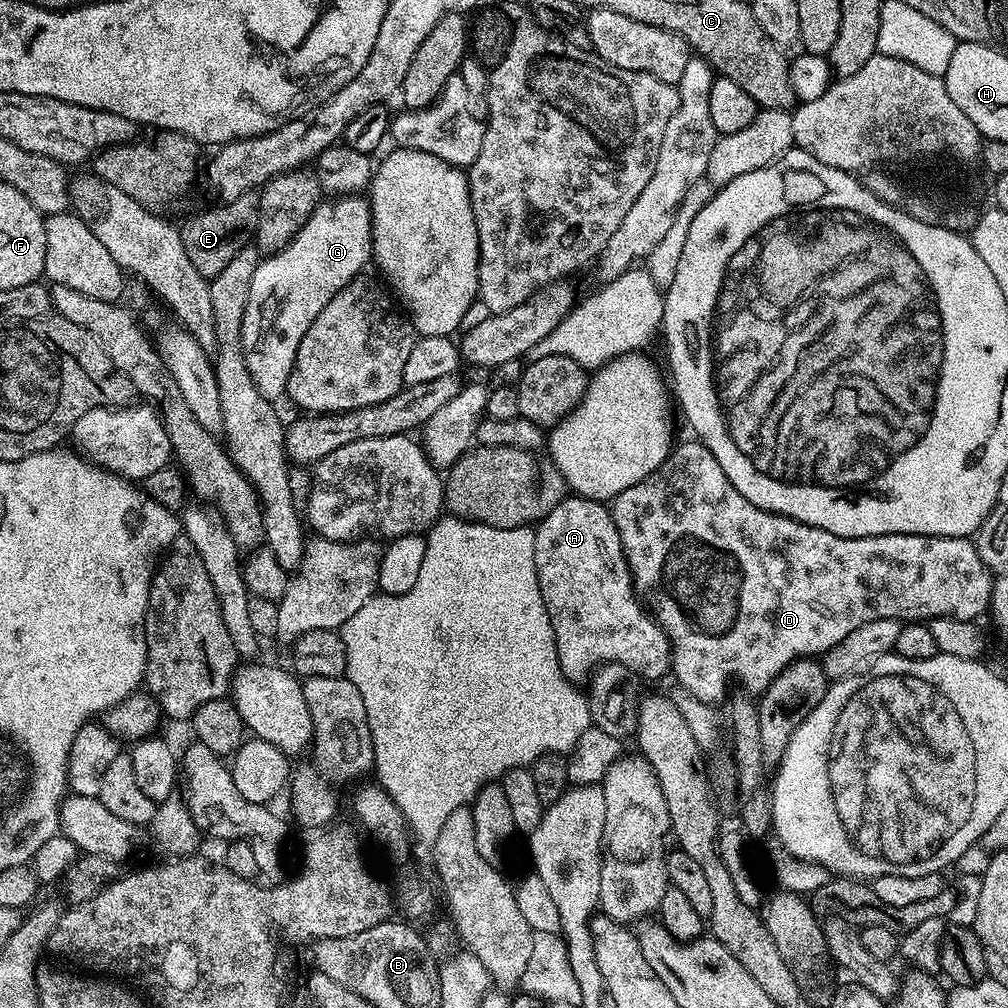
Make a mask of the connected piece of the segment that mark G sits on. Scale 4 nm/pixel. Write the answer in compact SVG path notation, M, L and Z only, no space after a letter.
M344 194L317 204L308 221L300 227L298 234L294 234L286 247L261 259L258 270L254 270L254 282L250 282L250 298L246 302L246 314L240 331L246 370L250 370L254 386L258 386L258 394L276 402L279 396L283 397L287 393L290 370L306 330L310 330L314 318L322 314L326 302L330 302L338 290L361 275L371 260L372 210L369 201L360 194Z

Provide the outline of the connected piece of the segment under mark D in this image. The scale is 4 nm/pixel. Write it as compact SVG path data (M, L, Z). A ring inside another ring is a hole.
M689 438L685 444L677 443L672 451L664 459L663 464L657 464L653 472L649 472L646 478L642 478L642 482L638 482L634 486L624 488L622 494L618 494L616 499L611 501L610 511L612 514L612 521L620 535L620 546L624 550L624 561L628 564L628 569L632 575L632 587L638 593L639 599L642 601L645 609L650 613L653 620L659 624L661 630L668 635L668 641L672 643L672 667L670 669L671 675L676 675L676 680L680 683L679 687L683 691L694 694L694 698L698 698L707 704L719 705L720 699L729 695L728 683L731 680L740 680L739 686L745 693L759 694L765 692L770 686L770 682L774 682L774 678L778 674L782 674L782 670L786 670L786 666L793 664L795 660L802 660L805 658L820 658L825 652L830 651L834 646L838 646L838 642L842 642L842 638L846 638L846 634L850 634L854 630L858 630L858 626L866 626L866 622L874 622L878 618L890 618L891 620L898 620L901 622L931 622L937 620L939 616L953 616L956 620L970 620L975 621L976 616L980 616L989 611L992 602L992 574L988 571L988 567L982 562L982 558L978 554L975 543L971 539L963 536L915 536L914 534L890 534L889 536L867 536L866 538L842 538L838 534L830 534L830 530L818 530L809 524L803 524L797 520L791 520L788 516L780 516L776 512L767 512L758 506L754 506L742 496L738 494L738 490L734 488L730 482L730 478L726 476L726 470L722 470L722 466L718 464L718 458L714 458L714 454L710 452L708 447L701 444L695 438Z

